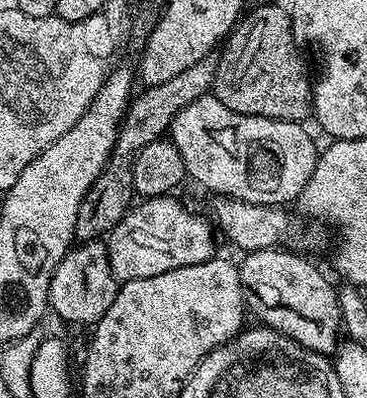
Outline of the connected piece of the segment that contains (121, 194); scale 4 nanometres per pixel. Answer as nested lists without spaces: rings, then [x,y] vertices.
[[[216,53],[203,56],[203,60],[191,64],[191,68],[183,68],[179,76],[171,76],[171,80],[163,80],[163,84],[145,86],[142,94],[140,91],[132,99],[129,110],[121,122],[121,131],[117,133],[117,146],[113,149],[109,163],[105,165],[105,171],[97,177],[95,184],[87,192],[83,204],[79,204],[79,216],[75,220],[73,229],[73,237],[78,243],[100,239],[124,220],[135,202],[133,161],[137,152],[147,144],[165,138],[169,132],[169,125],[175,120],[177,113],[187,108],[191,100],[199,100],[212,91],[217,59]]]

